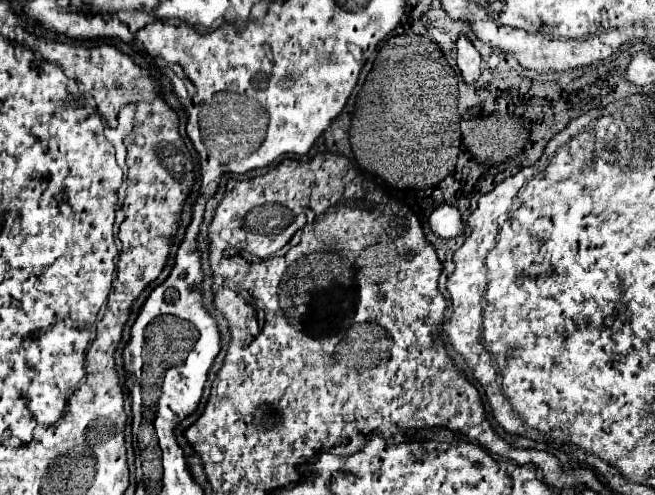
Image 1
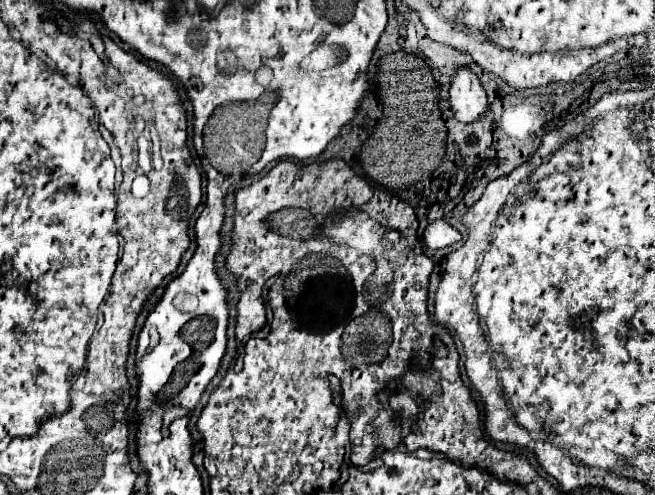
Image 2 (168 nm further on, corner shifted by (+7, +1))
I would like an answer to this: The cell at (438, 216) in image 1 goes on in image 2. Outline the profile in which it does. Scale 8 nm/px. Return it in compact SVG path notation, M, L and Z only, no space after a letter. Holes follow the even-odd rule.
M444 219L440 221L434 221L426 227L424 231L424 241L430 249L442 249L442 247L450 247L454 243L458 243L462 239L462 235L452 227L448 225Z

